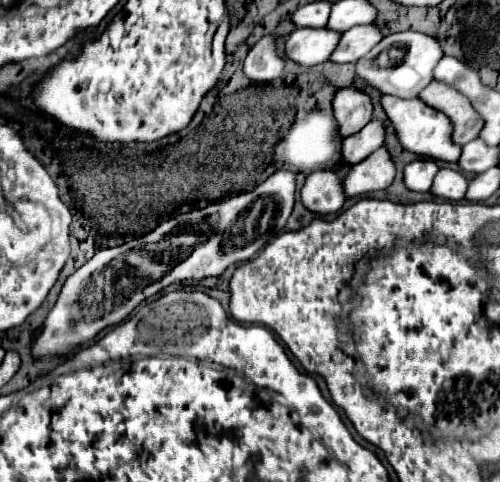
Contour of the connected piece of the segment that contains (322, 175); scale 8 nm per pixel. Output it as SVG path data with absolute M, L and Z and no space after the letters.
M333 171L311 173L301 189L301 203L317 215L337 213L345 203L341 181Z

